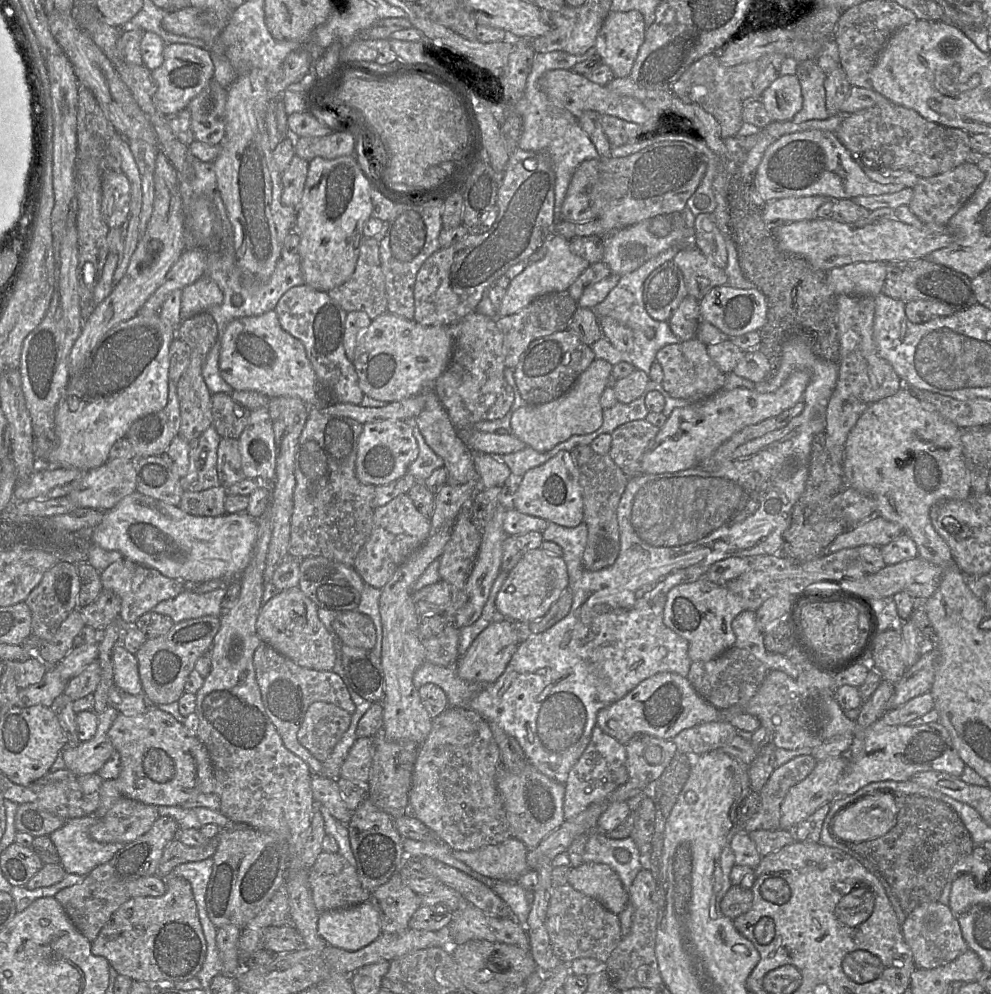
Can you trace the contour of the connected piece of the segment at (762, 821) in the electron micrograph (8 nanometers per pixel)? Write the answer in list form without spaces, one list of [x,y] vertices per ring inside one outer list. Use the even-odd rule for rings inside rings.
[[[812,755],[798,756],[777,767],[760,790],[760,807],[743,829],[749,833],[756,830],[778,830],[780,828],[781,805],[789,789],[805,779],[815,768],[817,760]]]

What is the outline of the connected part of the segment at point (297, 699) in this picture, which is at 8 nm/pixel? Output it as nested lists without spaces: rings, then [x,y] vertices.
[[[261,643],[256,649],[253,664],[266,713],[281,736],[285,747],[307,763],[312,776],[320,774],[323,762],[316,759],[300,744],[297,733],[308,707],[314,702],[331,703],[351,715],[354,713],[356,707],[345,683],[332,670],[317,671],[301,667],[265,643]]]

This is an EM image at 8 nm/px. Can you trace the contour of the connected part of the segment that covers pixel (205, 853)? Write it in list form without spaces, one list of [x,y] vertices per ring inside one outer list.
[[[217,836],[208,839],[207,843],[197,847],[187,846],[178,839],[174,839],[164,849],[156,875],[164,878],[179,864],[211,858],[215,854],[217,847]]]

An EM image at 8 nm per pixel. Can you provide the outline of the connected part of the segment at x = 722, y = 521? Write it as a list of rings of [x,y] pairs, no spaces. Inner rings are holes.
[[[816,357],[816,359],[810,361],[809,371],[811,377],[801,399],[804,404],[802,413],[788,421],[784,427],[768,432],[737,447],[718,470],[708,472],[700,468],[690,468],[662,474],[641,474],[629,478],[617,506],[620,552],[618,558],[611,566],[595,572],[584,569],[582,559],[588,536],[588,529],[585,523],[582,522],[576,527],[567,528],[548,522],[546,529],[542,532],[542,537],[545,541],[558,544],[563,550],[562,558],[566,563],[568,571],[568,588],[572,591],[570,611],[563,619],[544,632],[532,635],[521,642],[505,671],[494,683],[487,686],[473,684],[458,676],[456,665],[443,667],[424,662],[414,673],[414,687],[420,689],[423,685],[435,684],[445,692],[449,707],[473,710],[483,716],[488,722],[498,724],[507,734],[516,738],[529,764],[547,777],[564,784],[569,771],[579,760],[591,739],[592,730],[596,726],[597,714],[601,709],[620,700],[642,681],[655,674],[671,672],[687,677],[692,664],[688,656],[688,641],[669,629],[663,622],[663,612],[668,592],[677,585],[692,583],[701,579],[705,576],[711,565],[723,559],[777,555],[782,550],[782,535],[790,524],[793,507],[805,489],[809,473],[812,440],[815,435],[825,433],[826,410],[837,383],[839,363]]]

